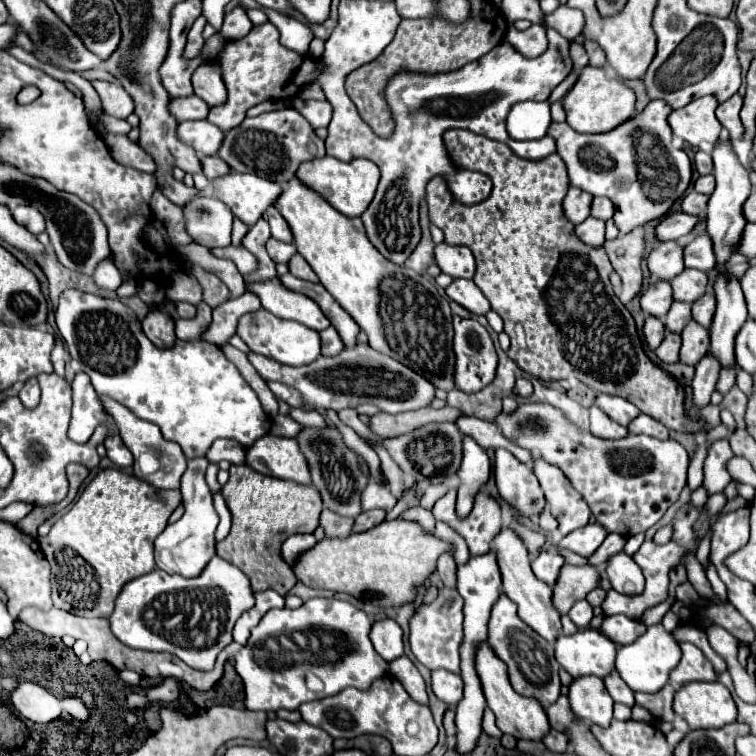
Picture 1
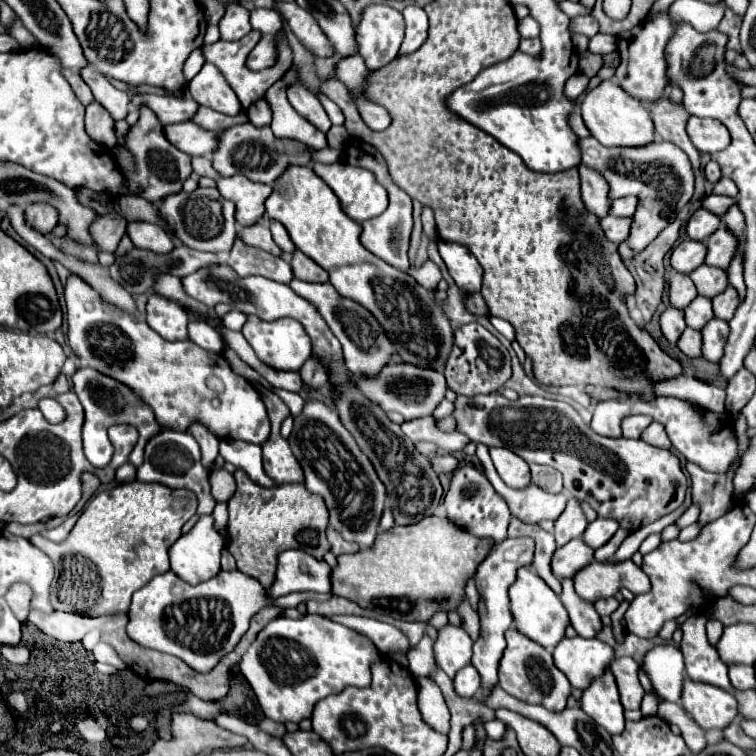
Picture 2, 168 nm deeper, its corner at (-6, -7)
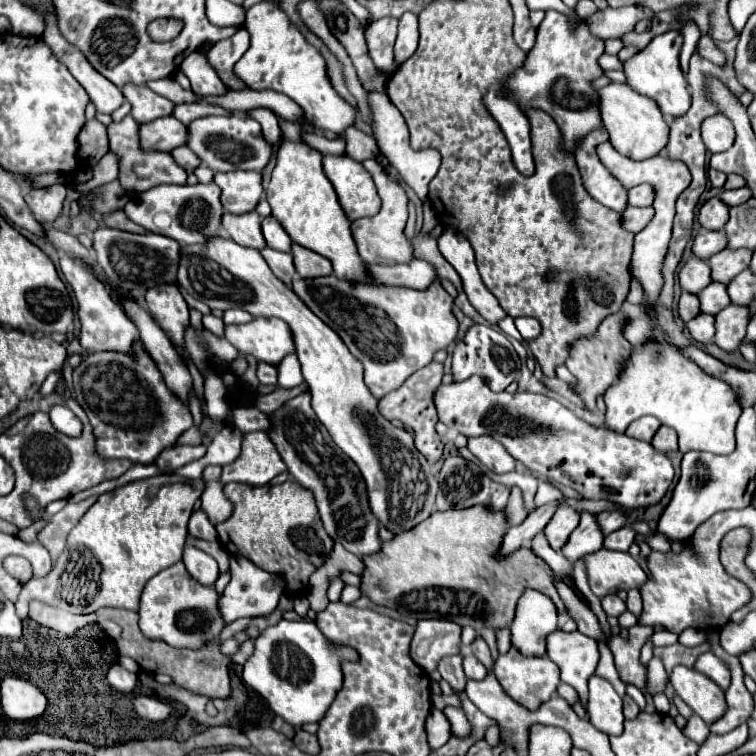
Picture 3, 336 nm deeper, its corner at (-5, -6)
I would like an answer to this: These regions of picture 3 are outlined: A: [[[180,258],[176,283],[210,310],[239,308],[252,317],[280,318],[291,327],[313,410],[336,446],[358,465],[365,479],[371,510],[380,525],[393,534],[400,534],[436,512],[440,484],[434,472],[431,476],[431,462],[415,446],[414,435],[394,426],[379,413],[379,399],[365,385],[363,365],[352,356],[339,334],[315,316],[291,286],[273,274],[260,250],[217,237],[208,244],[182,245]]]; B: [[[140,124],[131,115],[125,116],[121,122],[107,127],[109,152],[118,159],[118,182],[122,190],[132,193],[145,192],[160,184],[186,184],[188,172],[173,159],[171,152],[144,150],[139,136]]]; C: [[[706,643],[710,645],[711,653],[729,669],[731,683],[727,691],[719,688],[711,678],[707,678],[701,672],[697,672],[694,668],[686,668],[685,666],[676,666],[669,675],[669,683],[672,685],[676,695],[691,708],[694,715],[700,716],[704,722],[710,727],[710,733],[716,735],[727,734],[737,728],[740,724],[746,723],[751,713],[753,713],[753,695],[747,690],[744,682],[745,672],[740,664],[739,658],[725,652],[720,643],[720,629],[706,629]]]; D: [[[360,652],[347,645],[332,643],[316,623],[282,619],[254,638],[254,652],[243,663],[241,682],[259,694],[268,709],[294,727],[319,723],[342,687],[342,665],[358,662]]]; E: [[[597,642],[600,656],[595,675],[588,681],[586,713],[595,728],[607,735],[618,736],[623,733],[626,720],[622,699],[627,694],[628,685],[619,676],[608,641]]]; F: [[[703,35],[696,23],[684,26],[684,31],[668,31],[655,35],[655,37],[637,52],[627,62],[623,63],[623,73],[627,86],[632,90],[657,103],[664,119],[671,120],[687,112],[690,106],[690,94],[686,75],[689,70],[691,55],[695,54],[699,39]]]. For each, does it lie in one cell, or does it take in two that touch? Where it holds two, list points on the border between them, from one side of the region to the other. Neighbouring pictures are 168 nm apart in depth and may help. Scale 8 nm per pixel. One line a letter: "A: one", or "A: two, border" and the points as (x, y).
A: one
B: one
C: two, border (725, 691), (726, 711), (710, 727)
D: one
E: two, border (595, 675), (604, 677), (622, 698)
F: two, border (681, 33), (683, 39), (679, 50), (679, 67), (685, 75)

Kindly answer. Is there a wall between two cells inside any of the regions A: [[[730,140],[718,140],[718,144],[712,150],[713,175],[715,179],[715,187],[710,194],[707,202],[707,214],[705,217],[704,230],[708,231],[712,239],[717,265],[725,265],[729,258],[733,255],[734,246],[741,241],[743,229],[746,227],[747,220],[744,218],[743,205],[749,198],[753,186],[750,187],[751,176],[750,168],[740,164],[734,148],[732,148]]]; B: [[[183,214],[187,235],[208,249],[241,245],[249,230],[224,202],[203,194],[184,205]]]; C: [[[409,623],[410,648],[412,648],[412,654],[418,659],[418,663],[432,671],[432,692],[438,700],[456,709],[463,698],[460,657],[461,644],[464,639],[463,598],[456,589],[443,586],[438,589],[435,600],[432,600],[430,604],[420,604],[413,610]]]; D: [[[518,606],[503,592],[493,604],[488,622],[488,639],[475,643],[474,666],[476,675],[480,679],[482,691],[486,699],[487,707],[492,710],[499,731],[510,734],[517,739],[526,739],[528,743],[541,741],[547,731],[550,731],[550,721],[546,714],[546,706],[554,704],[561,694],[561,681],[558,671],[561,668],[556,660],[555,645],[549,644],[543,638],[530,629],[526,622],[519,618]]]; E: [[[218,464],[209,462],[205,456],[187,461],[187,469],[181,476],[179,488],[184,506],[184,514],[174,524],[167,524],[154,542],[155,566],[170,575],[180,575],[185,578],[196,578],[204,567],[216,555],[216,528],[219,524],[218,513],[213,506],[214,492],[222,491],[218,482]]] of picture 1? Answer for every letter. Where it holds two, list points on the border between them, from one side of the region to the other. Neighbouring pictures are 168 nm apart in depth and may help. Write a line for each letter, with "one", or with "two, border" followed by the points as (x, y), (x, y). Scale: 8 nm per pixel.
A: one
B: two, border (235, 217), (232, 220), (230, 235), (232, 244)
C: two, border (432, 671), (438, 668), (445, 668), (460, 675)
D: two, border (487, 639), (489, 646), (506, 665), (510, 684), (519, 693), (535, 697), (545, 706)
E: two, border (209, 462), (205, 468), (203, 478), (213, 494)

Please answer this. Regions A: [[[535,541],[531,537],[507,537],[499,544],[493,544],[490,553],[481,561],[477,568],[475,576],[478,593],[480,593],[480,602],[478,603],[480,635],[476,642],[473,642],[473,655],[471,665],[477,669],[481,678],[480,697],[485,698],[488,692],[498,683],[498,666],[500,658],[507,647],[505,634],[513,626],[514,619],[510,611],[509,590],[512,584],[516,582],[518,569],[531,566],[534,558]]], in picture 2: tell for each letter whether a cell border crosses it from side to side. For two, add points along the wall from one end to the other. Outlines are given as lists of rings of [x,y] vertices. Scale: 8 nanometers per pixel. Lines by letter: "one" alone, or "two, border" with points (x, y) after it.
A: one

